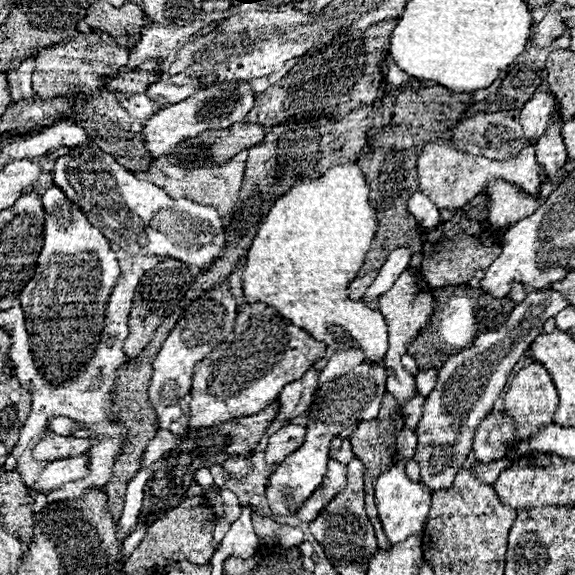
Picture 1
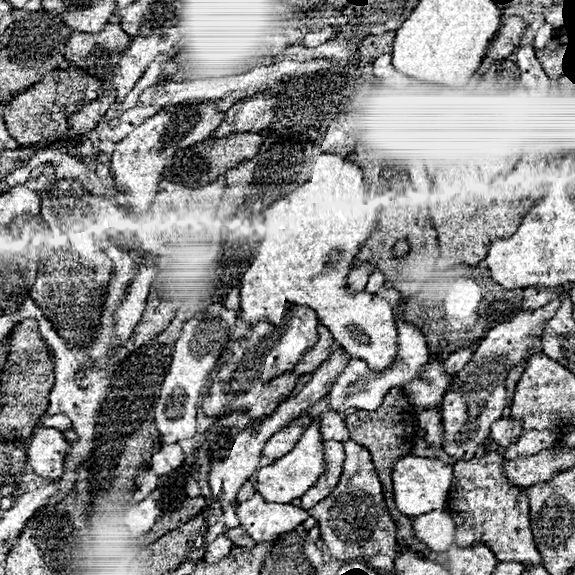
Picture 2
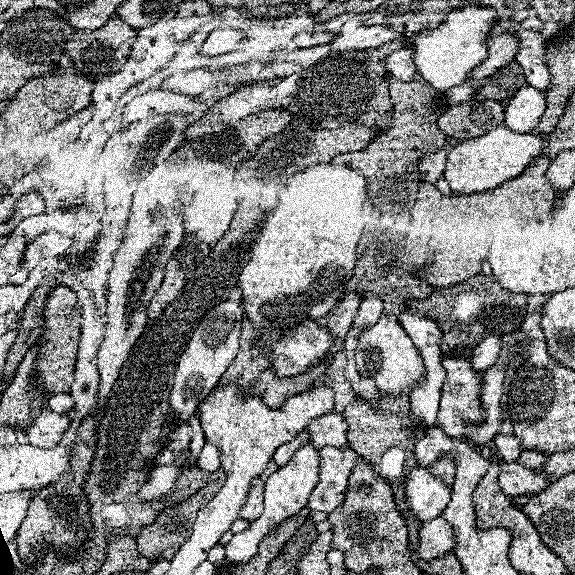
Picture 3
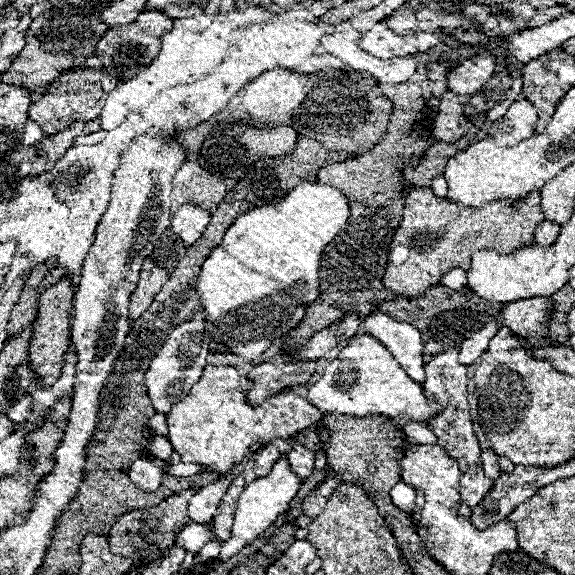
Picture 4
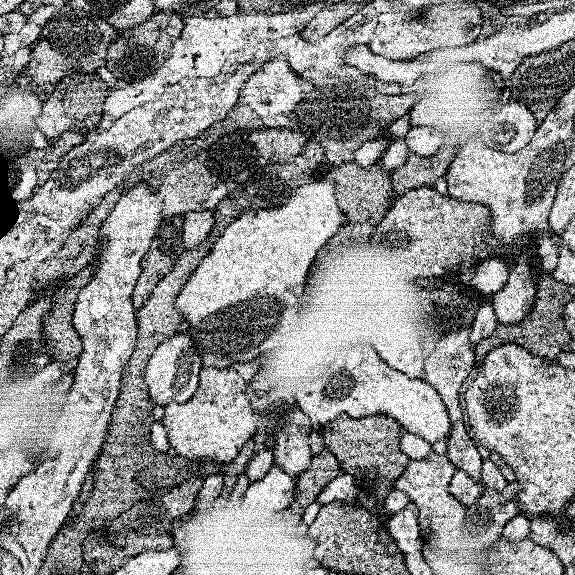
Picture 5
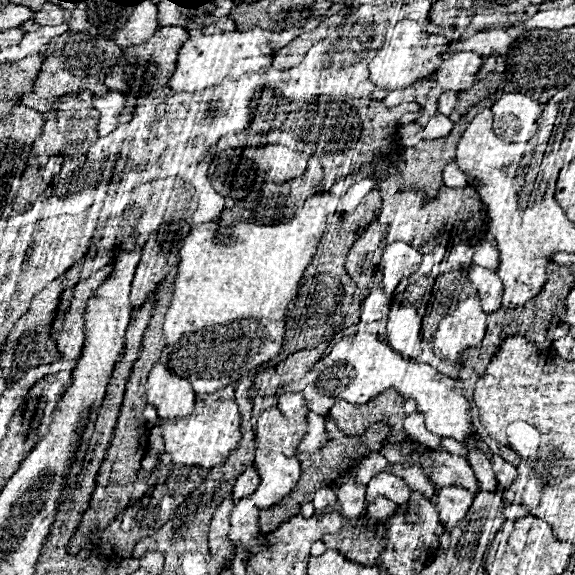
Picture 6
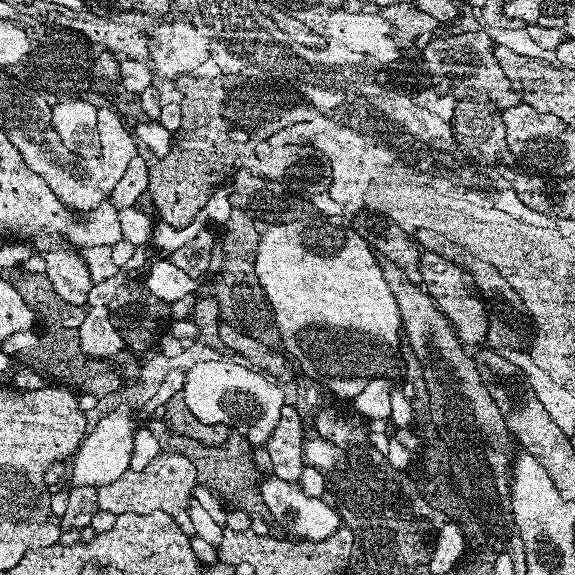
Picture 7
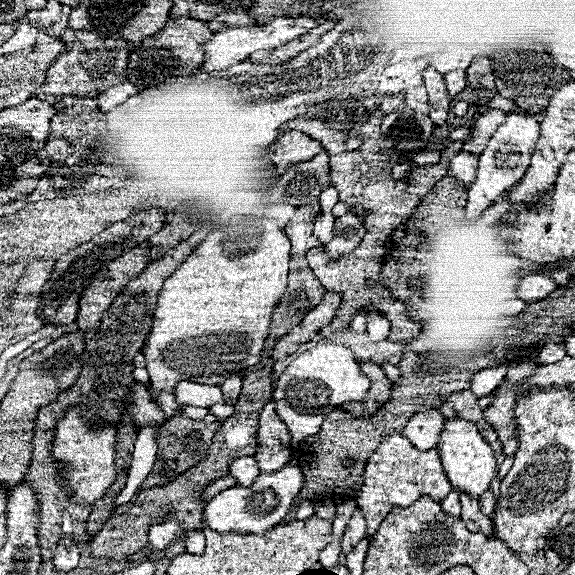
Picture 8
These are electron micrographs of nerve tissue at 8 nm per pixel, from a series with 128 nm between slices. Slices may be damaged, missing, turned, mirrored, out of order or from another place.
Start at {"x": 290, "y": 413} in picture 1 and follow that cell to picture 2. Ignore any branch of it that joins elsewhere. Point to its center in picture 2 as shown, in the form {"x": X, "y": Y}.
{"x": 317, "y": 356}

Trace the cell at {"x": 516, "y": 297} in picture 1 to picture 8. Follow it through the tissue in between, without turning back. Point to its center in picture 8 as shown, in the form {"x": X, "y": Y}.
{"x": 552, "y": 472}

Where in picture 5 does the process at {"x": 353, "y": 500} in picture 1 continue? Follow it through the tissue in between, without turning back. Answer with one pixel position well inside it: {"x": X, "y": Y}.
{"x": 349, "y": 540}

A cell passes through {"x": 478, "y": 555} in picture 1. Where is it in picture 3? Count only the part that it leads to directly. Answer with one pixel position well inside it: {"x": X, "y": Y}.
{"x": 529, "y": 556}

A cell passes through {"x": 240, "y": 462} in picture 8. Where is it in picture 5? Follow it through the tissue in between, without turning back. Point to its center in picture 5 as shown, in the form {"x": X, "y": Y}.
{"x": 259, "y": 468}

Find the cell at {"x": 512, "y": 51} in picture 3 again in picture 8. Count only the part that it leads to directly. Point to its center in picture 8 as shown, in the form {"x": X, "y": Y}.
{"x": 457, "y": 81}

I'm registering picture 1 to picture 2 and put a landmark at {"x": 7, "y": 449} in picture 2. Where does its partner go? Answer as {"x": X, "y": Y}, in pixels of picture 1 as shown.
{"x": 0, "y": 442}

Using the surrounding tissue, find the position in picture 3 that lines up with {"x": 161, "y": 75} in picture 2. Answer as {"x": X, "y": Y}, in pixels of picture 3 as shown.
{"x": 153, "y": 68}

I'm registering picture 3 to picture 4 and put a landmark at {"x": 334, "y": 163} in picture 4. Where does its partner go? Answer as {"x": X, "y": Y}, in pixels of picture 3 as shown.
{"x": 339, "y": 152}

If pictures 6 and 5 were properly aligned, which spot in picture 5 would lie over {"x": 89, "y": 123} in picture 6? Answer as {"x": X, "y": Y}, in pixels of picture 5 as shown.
{"x": 95, "y": 109}

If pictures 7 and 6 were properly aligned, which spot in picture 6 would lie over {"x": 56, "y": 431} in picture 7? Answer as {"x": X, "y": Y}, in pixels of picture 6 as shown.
{"x": 510, "y": 407}

